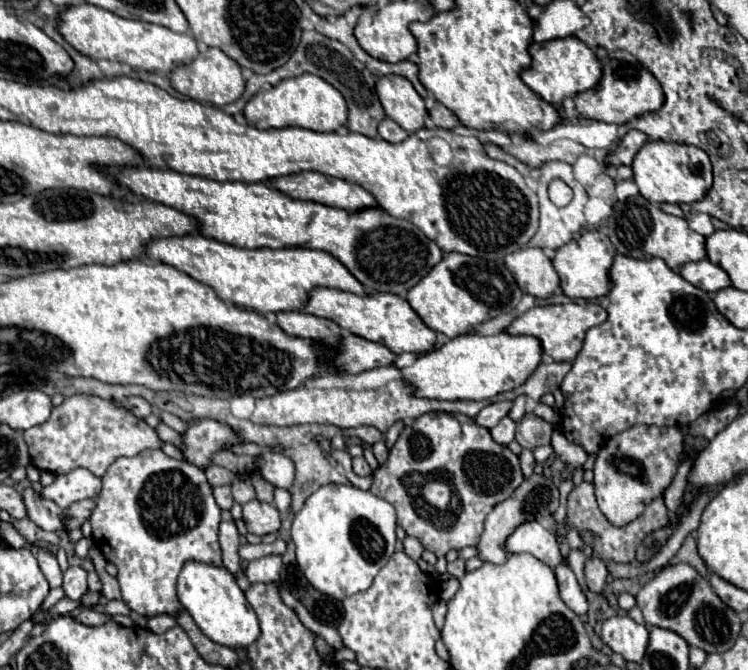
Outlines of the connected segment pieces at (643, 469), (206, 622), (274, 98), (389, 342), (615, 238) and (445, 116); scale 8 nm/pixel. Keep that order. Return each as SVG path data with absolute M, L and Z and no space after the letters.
M632 426L610 438L596 456L596 500L612 526L626 526L638 518L650 500L658 498L674 480L686 434L678 426Z
M186 562L176 584L178 600L182 608L194 618L198 628L214 642L228 648L250 646L258 636L258 618L248 604L244 592L238 588L236 578L224 566L212 566L206 562Z
M302 74L282 80L278 86L252 96L244 106L244 118L250 122L250 126L258 128L300 126L314 132L336 132L346 124L346 102L342 94L326 80L314 74Z
M312 288L308 292L308 300L304 308L300 308L306 314L314 314L320 318L334 320L340 326L342 337L356 334L360 338L380 342L388 346L392 352L430 352L436 344L436 332L430 330L420 316L410 308L410 304L396 296L396 294L352 294L338 288Z
M640 194L614 204L612 216L606 222L606 234L618 254L638 260L662 258L672 270L680 270L688 262L706 258L706 238L690 230L686 218L664 214L656 204L648 202Z
M434 104L434 106L428 110L428 114L430 114L432 122L434 122L438 128L452 130L452 128L460 126L460 122L458 122L458 116L456 116L452 110L448 110L446 106L442 106L442 104Z

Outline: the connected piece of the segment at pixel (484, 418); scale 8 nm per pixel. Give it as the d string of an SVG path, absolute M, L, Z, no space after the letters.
M494 402L494 404L488 404L480 410L480 414L474 418L480 426L484 428L494 428L506 414L508 410L512 408L512 402Z

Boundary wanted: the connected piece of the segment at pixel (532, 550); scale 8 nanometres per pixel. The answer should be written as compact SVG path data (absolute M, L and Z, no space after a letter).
M536 520L524 522L522 526L518 526L506 540L506 548L508 548L508 552L532 554L534 558L538 558L540 562L544 562L552 568L564 564L556 536Z

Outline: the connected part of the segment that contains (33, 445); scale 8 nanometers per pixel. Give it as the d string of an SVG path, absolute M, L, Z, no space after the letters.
M92 394L68 396L52 410L52 416L44 424L26 430L24 440L32 464L40 470L66 474L82 466L96 476L106 474L108 466L122 456L134 456L148 448L156 450L164 444L156 430L150 428L142 418L136 418L130 414L130 410L118 406L114 400L104 400Z

